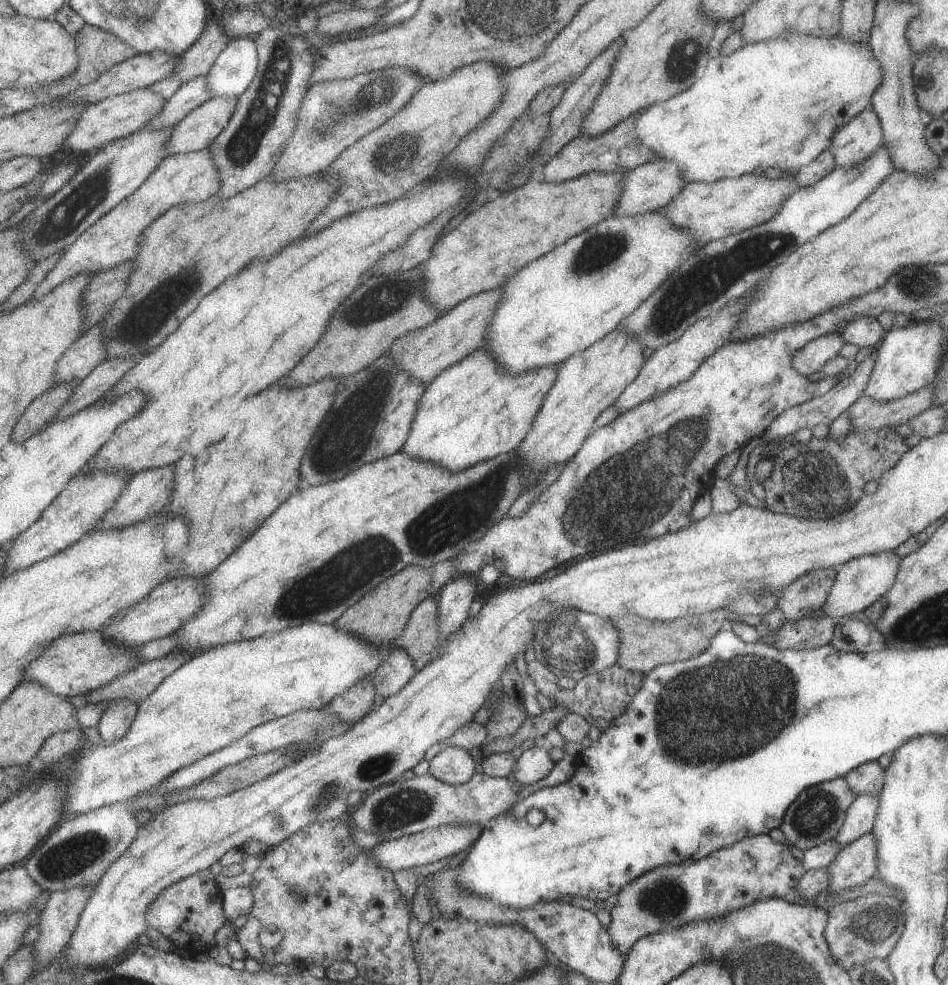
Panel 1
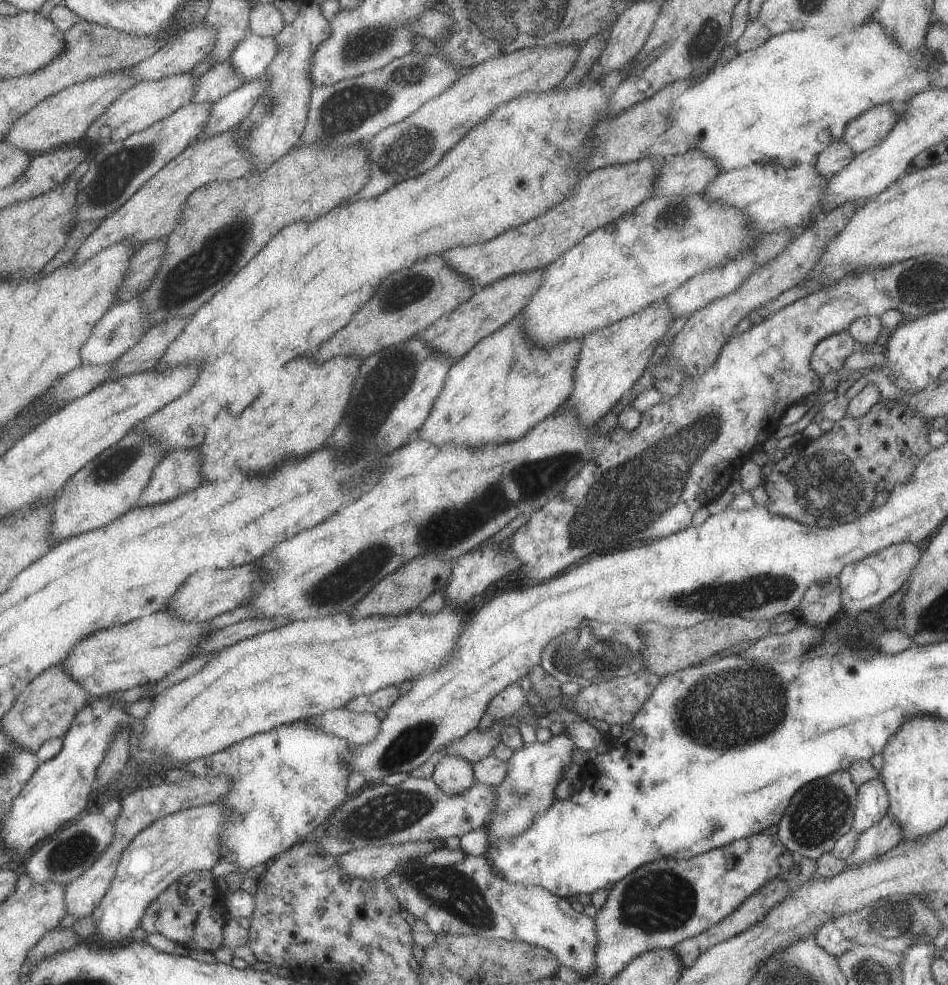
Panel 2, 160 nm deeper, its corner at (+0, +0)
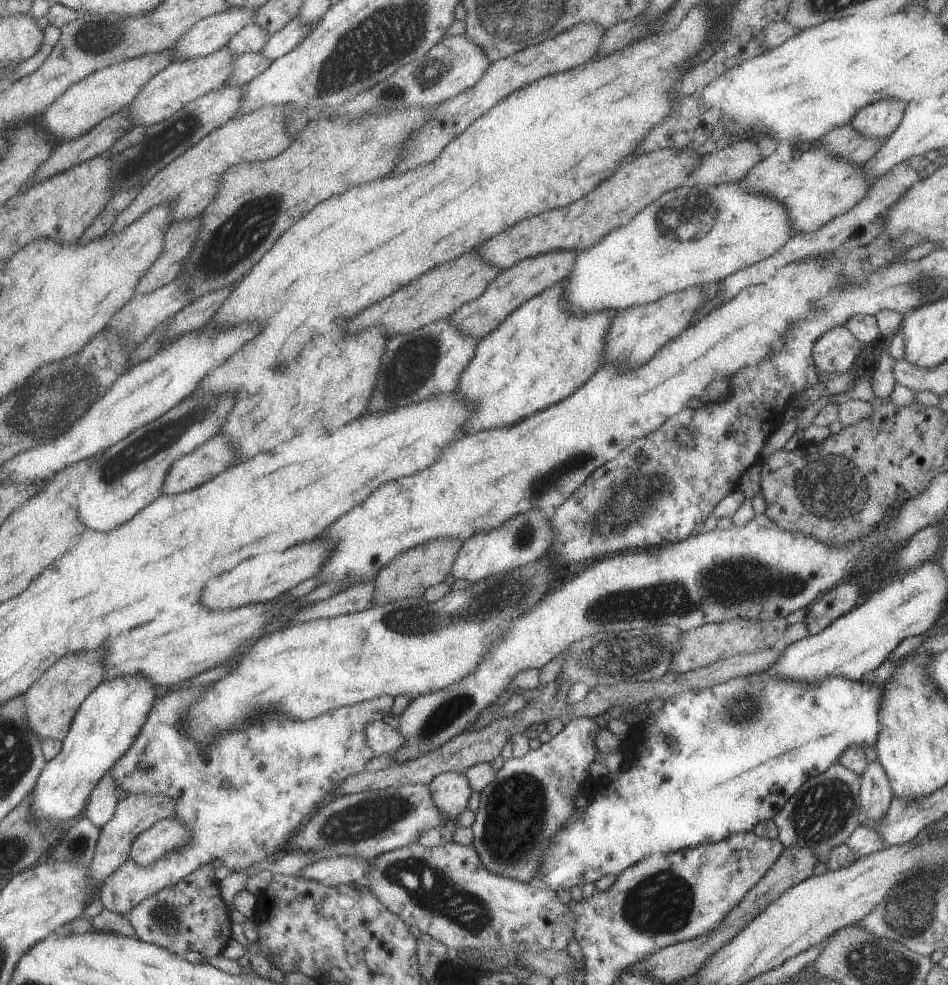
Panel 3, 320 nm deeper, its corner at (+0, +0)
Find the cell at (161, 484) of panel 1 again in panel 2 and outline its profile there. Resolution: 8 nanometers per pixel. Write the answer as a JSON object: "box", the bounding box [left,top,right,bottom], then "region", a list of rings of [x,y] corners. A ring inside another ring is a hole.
{"box":[136,448,203,506],"region":[[[197,448],[169,451],[152,470],[150,481],[138,496],[136,506],[149,506],[173,500],[203,482],[199,474]]]}

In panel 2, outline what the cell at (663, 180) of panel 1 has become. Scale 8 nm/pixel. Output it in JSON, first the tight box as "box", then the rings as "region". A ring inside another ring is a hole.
{"box":[652,148,721,197],"region":[[[695,148],[680,155],[664,156],[661,166],[652,192],[652,196],[655,197],[673,195],[684,197],[703,193],[704,188],[721,172],[718,164],[711,157],[706,157],[705,153],[701,153]]]}

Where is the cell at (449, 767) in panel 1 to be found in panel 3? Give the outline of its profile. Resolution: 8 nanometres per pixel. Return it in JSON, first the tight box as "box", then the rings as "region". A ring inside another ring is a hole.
{"box":[428,773,471,821],"region":[[[463,773],[438,774],[428,784],[433,806],[447,821],[453,821],[467,809],[471,787]]]}

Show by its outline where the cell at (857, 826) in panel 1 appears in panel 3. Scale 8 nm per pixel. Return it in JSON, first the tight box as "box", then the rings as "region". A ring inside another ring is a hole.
{"box":[860,761,894,821],"region":[[[879,761],[865,765],[860,774],[861,821],[876,821],[887,812],[890,800],[894,797],[889,779]]]}

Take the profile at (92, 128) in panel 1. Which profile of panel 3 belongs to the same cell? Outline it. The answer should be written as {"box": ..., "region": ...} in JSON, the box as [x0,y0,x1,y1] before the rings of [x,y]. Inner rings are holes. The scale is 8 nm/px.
{"box":[127,46,237,126],"region":[[[226,46],[211,54],[192,59],[171,61],[162,71],[154,74],[145,86],[135,95],[133,102],[127,107],[134,126],[149,125],[169,118],[174,112],[181,110],[189,101],[199,98],[209,91],[227,84],[237,53],[232,53]]]}

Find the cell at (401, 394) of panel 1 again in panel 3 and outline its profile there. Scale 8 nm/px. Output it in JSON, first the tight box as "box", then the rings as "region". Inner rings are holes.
{"box":[369,320,480,412],"region":[[[436,320],[404,335],[389,336],[385,354],[381,356],[381,370],[371,394],[369,412],[393,410],[439,393],[456,390],[462,370],[473,358],[480,338],[470,337],[454,329],[448,320]],[[387,384],[395,388],[387,388]]]}

